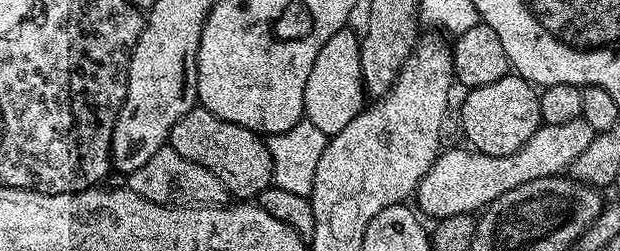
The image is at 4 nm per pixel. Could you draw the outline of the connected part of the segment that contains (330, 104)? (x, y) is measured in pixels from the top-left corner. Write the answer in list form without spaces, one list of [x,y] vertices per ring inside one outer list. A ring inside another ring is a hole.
[[[345,28],[325,47],[321,47],[321,55],[313,59],[313,71],[309,71],[309,83],[305,83],[306,120],[313,123],[313,127],[334,135],[343,130],[359,112],[365,107],[365,86],[361,73],[361,55],[359,54],[360,38],[351,34],[350,28]]]

